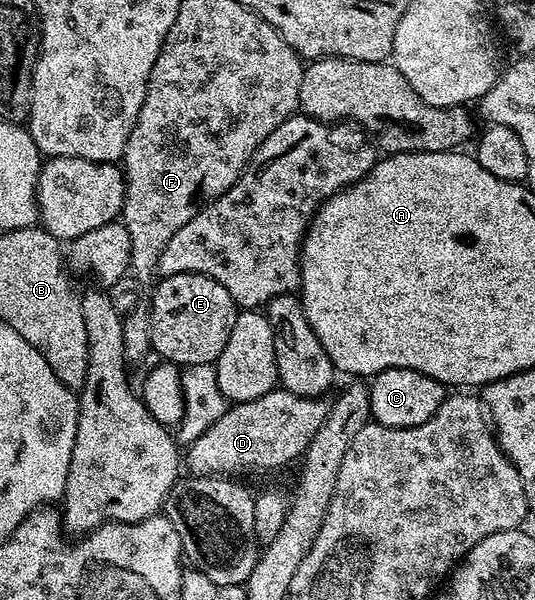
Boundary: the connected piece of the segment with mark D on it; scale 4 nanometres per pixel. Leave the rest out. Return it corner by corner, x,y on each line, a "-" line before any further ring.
282,387
271,389
253,401
229,404
227,411
186,449
186,469
197,477
240,475
247,469
280,469
287,461
303,458
318,427
328,418
327,400
299,397

